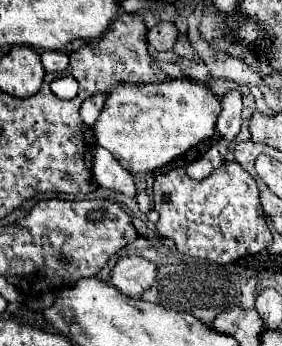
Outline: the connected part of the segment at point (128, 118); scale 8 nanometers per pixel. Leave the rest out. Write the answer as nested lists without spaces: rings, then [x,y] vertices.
[[[170,80],[164,84],[126,84],[120,82],[108,94],[104,108],[94,124],[94,136],[122,168],[132,174],[152,172],[166,166],[172,158],[212,136],[220,114],[220,98],[206,86],[190,80]]]

